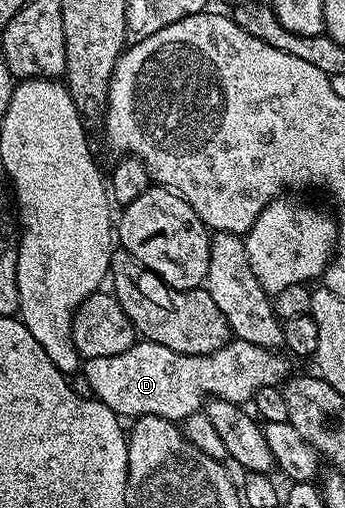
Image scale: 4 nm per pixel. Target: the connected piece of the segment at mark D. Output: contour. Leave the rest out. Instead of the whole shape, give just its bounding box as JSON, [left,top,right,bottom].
[81,339,292,423]

